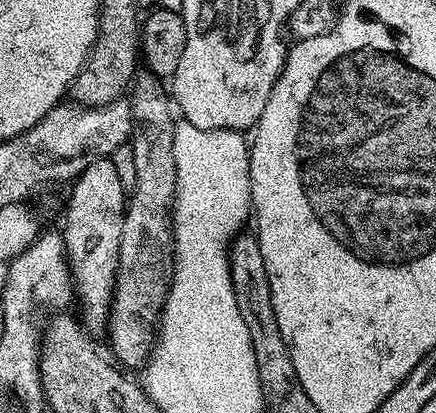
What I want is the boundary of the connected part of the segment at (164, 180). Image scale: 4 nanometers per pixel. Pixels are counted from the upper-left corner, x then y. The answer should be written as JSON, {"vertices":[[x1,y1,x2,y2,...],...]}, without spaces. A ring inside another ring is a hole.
{"vertices":[[149,72,139,74,130,95,135,183,131,188,119,247,119,270,108,336,113,358,126,369,143,368,155,340,156,324,172,281,174,260,171,206,177,186,175,133,177,120,163,82]]}

